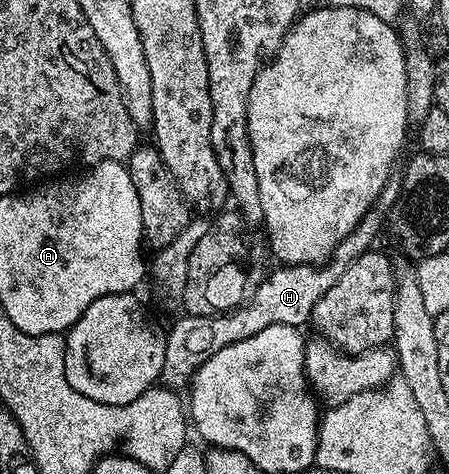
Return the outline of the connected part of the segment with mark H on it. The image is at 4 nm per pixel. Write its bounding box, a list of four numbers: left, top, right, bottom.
[160,173,402,389]

